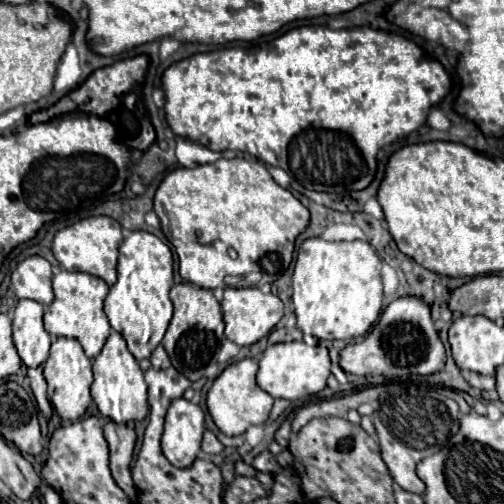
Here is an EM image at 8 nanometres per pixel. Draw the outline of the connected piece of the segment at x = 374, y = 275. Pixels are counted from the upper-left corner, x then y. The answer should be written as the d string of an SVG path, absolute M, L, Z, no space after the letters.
M308 238L302 242L292 276L292 304L298 318L298 328L318 340L350 340L364 336L376 322L382 308L382 262L368 242L326 242L322 238Z

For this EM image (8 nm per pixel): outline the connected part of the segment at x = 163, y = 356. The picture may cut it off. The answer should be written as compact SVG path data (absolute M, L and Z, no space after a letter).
M158 346L158 348L152 352L150 362L152 362L152 368L154 368L154 370L160 370L160 368L168 368L168 366L170 366L170 360L168 360L168 354L166 354L164 346Z

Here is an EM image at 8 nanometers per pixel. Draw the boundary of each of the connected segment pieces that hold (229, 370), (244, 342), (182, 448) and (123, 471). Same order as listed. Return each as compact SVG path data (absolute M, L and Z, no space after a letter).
M244 358L238 362L232 362L224 368L224 372L214 380L206 394L206 406L208 412L218 426L218 430L226 436L240 436L246 432L250 424L264 424L268 420L268 414L272 410L272 396L258 388L256 384L256 370L258 364L254 358Z
M224 288L224 298L222 298L222 314L224 314L224 324L226 324L226 336L236 342L238 346L250 346L258 342L262 336L270 334L270 330L278 324L278 320L284 316L284 304L282 300L268 292L264 294L260 288Z
M186 398L170 404L162 432L162 452L176 468L188 468L200 452L204 432L202 408Z
M116 422L104 424L104 438L110 448L110 470L116 480L116 484L134 500L136 498L136 486L132 482L130 474L130 462L134 454L136 444L136 432L130 428L118 430Z

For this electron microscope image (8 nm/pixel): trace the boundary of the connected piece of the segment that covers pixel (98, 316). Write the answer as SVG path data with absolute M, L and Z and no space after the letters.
M62 270L52 278L52 288L54 288L54 302L44 312L44 326L48 334L54 338L58 336L74 338L82 344L88 358L96 358L110 334L110 324L102 310L110 286L96 276Z

